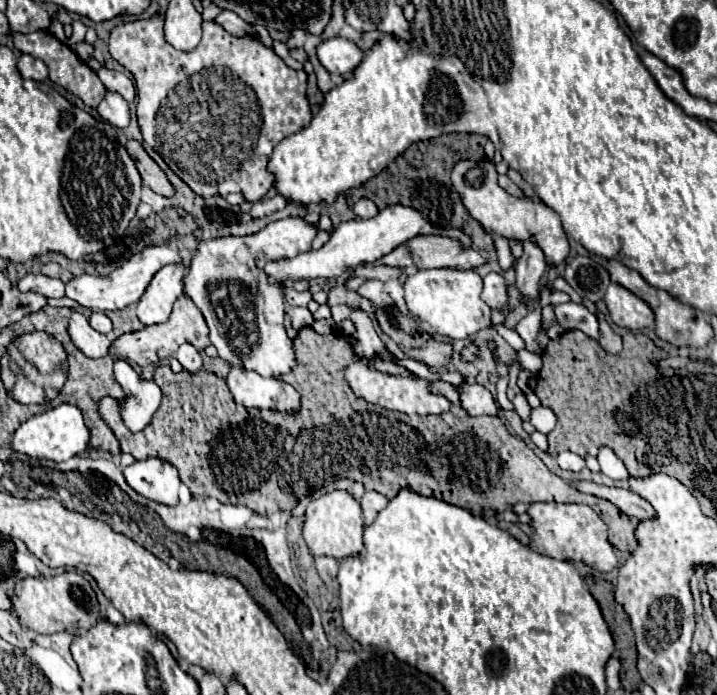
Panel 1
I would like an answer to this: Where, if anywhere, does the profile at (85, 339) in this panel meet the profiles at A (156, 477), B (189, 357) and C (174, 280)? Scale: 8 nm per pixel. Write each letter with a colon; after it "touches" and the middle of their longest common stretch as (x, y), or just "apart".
A: apart
B: apart
C: apart

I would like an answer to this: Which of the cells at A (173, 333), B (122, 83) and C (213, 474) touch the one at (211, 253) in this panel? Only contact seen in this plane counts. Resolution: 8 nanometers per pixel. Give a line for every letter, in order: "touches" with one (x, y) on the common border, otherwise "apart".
A: touches (202, 315)
B: apart
C: touches (294, 357)

